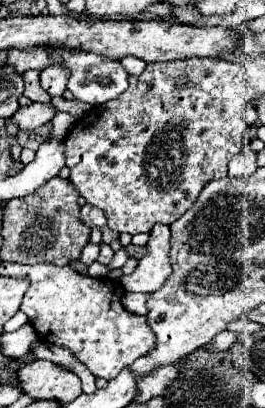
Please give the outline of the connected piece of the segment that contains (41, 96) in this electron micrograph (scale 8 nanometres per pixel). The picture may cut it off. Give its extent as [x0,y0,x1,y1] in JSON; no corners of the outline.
[24,70,50,104]

